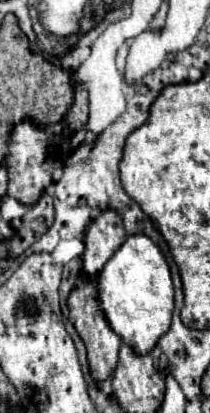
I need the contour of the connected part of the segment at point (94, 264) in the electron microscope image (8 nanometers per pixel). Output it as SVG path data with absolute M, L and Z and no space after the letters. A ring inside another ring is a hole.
M105 209L85 231L85 253L83 253L83 269L89 277L95 277L97 271L109 261L109 257L119 249L125 241L127 233L123 221L115 209Z

